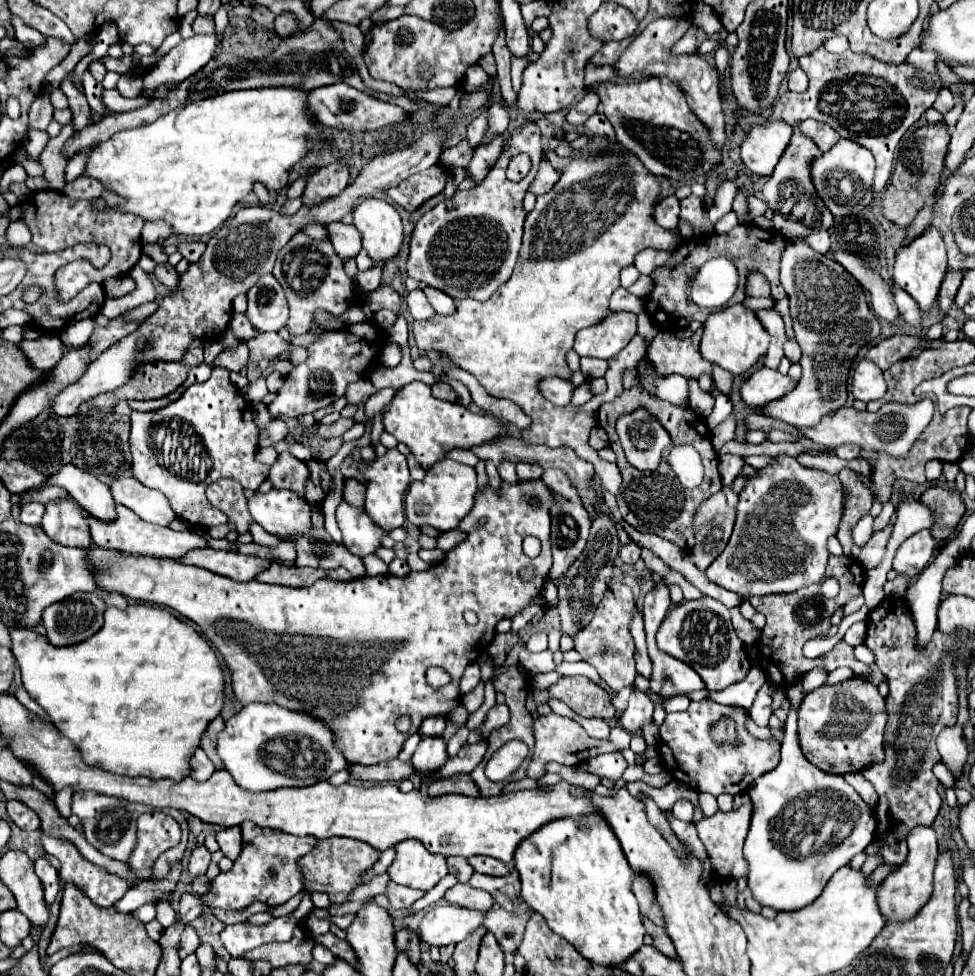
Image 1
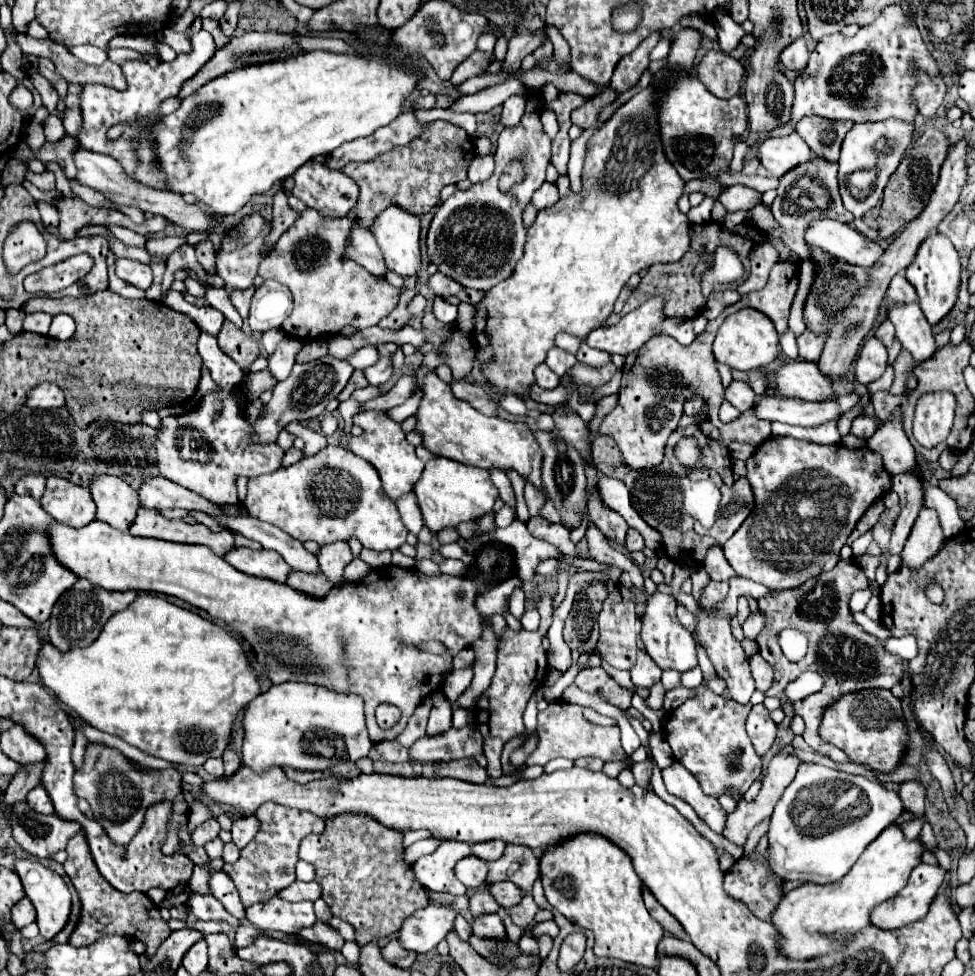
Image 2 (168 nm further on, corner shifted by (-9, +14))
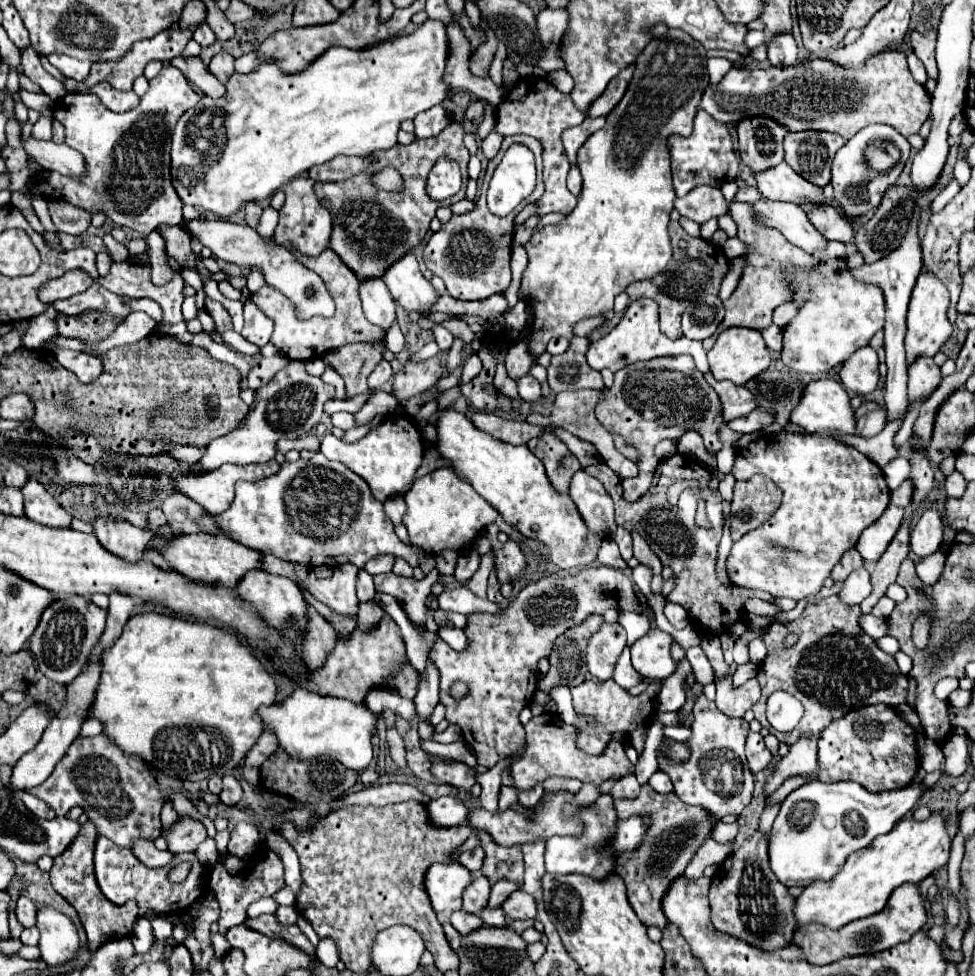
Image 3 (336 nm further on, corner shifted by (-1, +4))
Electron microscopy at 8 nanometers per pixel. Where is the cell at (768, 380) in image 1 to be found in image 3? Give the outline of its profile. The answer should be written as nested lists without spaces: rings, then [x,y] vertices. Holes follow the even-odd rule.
[[[815,380],[809,382],[801,402],[791,414],[791,422],[801,426],[805,432],[825,432],[825,434],[855,434],[855,410],[851,408],[849,392],[835,380]]]

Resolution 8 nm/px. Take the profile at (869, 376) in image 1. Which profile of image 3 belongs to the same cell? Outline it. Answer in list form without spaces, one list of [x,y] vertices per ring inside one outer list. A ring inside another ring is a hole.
[[[871,346],[855,350],[841,366],[841,382],[847,390],[855,394],[869,394],[879,382],[879,360]]]

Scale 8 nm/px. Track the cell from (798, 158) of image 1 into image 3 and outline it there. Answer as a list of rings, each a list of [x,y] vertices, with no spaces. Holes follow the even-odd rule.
[[[819,206],[819,220],[811,220],[811,222],[827,240],[837,240],[847,244],[855,234],[851,222],[841,218],[831,206]]]

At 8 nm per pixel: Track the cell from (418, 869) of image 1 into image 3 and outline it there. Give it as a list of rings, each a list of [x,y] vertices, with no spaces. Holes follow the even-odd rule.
[[[459,862],[433,864],[425,876],[425,888],[435,912],[461,910],[463,890],[473,882],[473,874]]]

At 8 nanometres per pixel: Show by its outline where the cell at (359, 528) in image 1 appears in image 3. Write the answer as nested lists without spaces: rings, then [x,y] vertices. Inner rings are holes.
[[[321,452],[313,454],[309,460],[299,458],[297,462],[285,462],[279,474],[271,478],[263,478],[259,482],[237,482],[233,504],[223,514],[217,514],[215,520],[231,540],[259,550],[261,554],[273,554],[281,560],[297,562],[305,568],[321,566],[321,560],[327,564],[325,558],[331,558],[329,566],[351,562],[357,568],[363,568],[369,558],[375,558],[379,554],[395,554],[403,558],[411,568],[419,566],[417,550],[397,538],[393,522],[383,512],[381,502],[371,494],[367,482],[341,462],[327,460]]]

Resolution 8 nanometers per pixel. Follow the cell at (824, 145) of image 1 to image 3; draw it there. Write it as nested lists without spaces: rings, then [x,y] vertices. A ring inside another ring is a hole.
[[[787,132],[783,140],[785,162],[799,176],[823,188],[831,180],[833,156],[843,144],[845,138],[831,132]]]

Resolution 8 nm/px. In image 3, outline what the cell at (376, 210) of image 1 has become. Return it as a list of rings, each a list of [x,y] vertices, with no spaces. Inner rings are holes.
[[[407,252],[385,272],[383,282],[387,284],[393,300],[407,312],[429,314],[431,306],[439,298],[431,282],[421,274],[419,264],[411,252]]]

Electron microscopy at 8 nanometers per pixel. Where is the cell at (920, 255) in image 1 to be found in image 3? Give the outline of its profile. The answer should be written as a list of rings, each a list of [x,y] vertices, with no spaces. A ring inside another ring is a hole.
[[[925,270],[919,274],[917,284],[911,294],[909,312],[907,312],[907,336],[905,336],[905,350],[907,350],[907,362],[915,362],[919,356],[933,358],[941,346],[949,340],[953,326],[947,320],[947,308],[949,308],[949,292],[947,288]]]

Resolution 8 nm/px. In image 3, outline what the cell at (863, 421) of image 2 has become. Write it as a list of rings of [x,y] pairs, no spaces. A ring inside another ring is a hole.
[[[883,408],[867,412],[863,418],[857,420],[857,434],[863,438],[871,438],[883,430],[887,424],[887,412]]]

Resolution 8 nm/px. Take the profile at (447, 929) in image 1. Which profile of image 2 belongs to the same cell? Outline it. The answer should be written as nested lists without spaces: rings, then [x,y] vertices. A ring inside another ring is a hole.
[[[429,904],[413,912],[399,930],[401,946],[417,954],[433,950],[453,930],[457,914],[453,904]]]

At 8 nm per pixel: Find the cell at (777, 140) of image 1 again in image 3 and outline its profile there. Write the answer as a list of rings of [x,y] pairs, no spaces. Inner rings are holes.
[[[787,162],[779,164],[771,170],[765,170],[761,174],[755,174],[755,180],[757,180],[757,190],[761,192],[763,198],[779,200],[779,202],[793,202],[793,204],[801,206],[805,212],[811,212],[815,206],[827,204],[827,206],[833,206],[849,222],[855,222],[855,218],[849,218],[835,200],[825,198],[821,188],[813,186],[811,182],[807,182],[805,178],[795,174],[795,170],[791,170],[791,166],[787,166]]]

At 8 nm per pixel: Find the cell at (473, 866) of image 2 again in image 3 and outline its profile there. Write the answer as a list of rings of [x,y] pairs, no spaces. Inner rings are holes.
[[[475,878],[473,884],[463,894],[463,910],[471,912],[471,914],[485,910],[487,902],[489,902],[489,894],[491,894],[489,880],[487,878]]]

